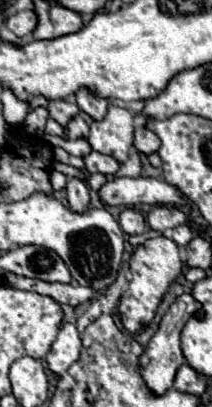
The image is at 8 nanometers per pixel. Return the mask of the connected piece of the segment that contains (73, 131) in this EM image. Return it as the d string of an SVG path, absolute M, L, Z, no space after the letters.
M80 114L80 116L72 118L70 124L68 124L68 128L66 128L66 136L68 138L82 138L82 136L86 138L90 122L92 122L92 118L86 116L86 114Z

